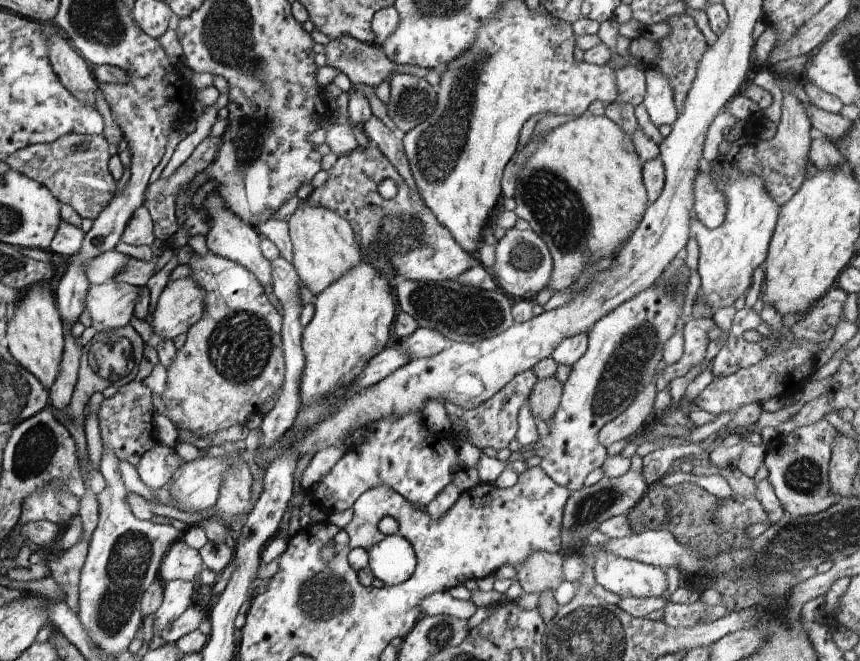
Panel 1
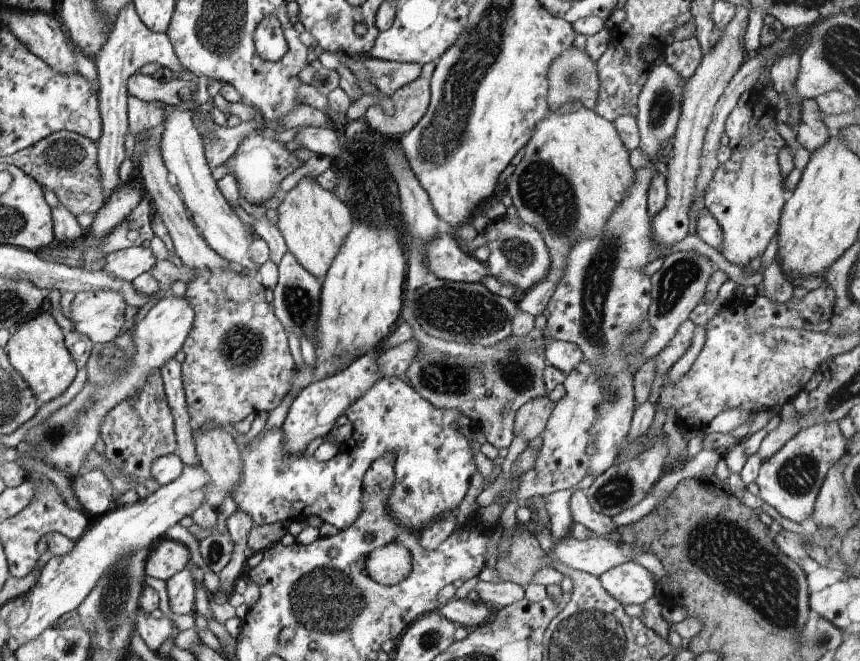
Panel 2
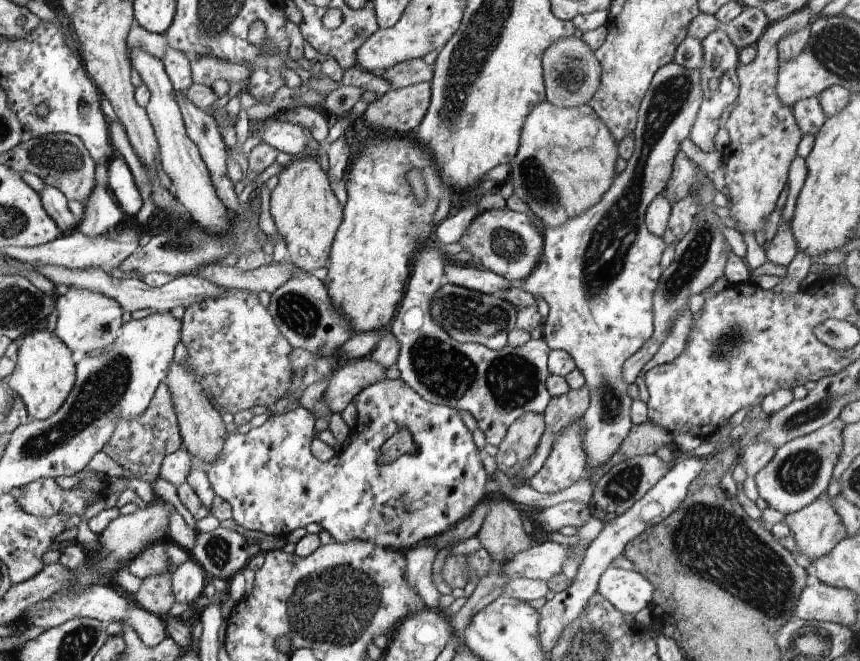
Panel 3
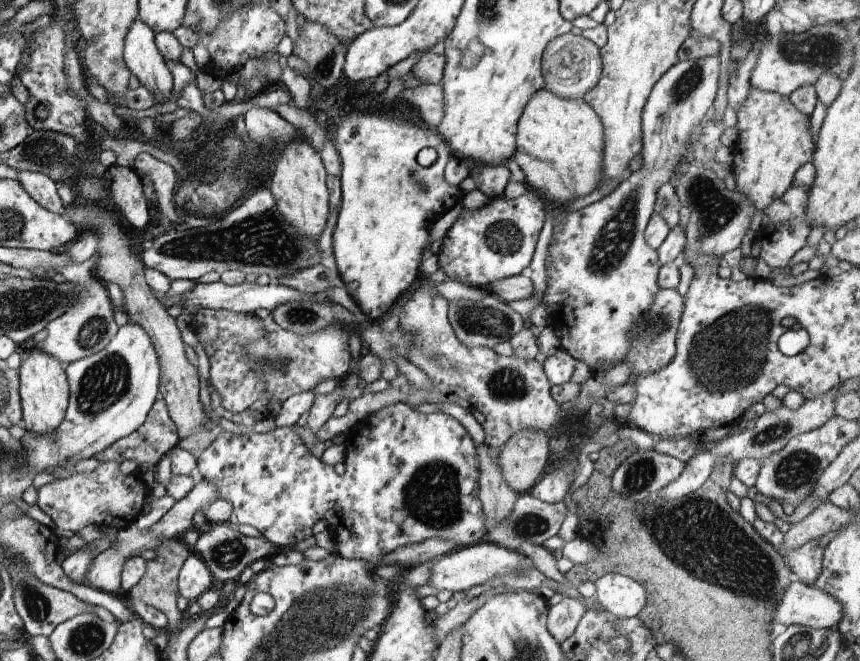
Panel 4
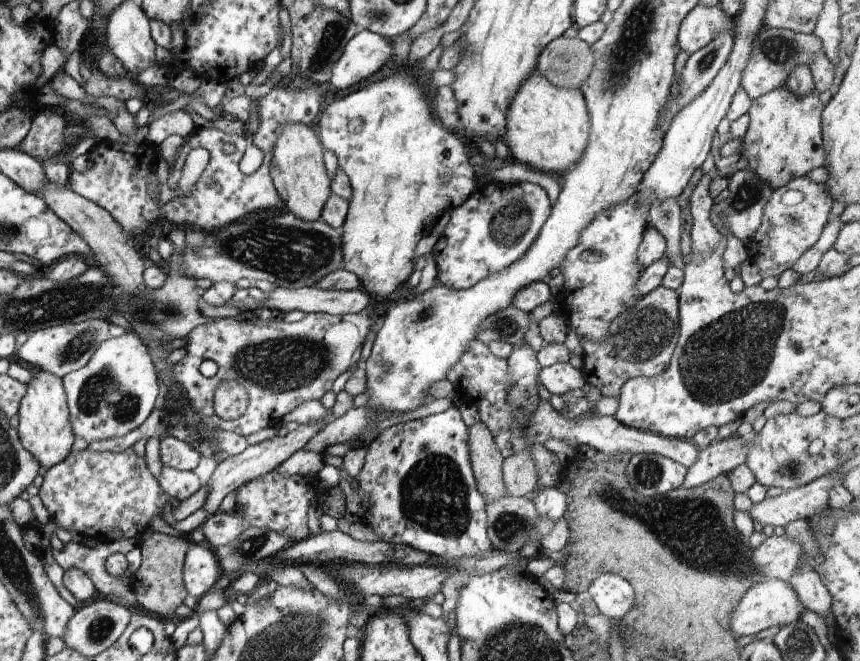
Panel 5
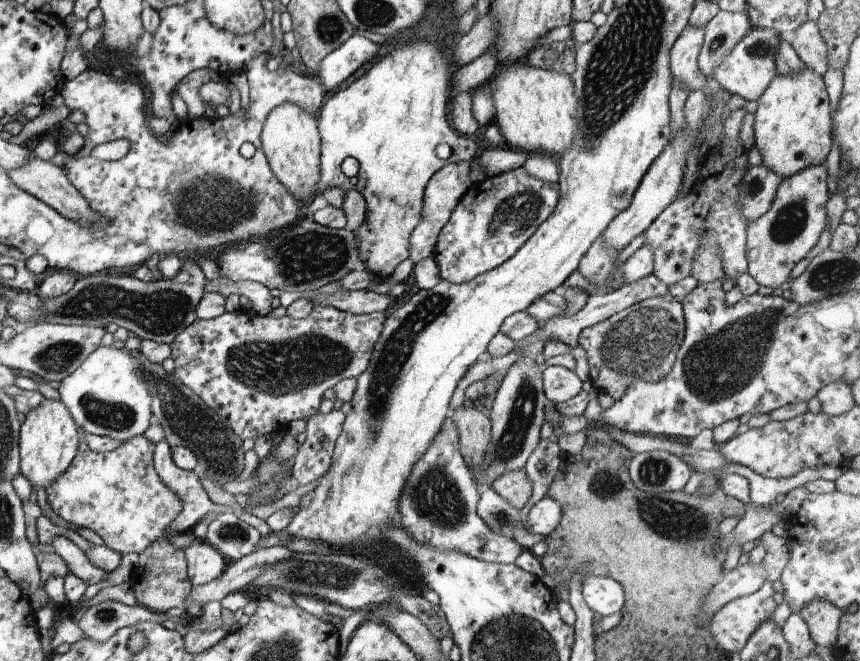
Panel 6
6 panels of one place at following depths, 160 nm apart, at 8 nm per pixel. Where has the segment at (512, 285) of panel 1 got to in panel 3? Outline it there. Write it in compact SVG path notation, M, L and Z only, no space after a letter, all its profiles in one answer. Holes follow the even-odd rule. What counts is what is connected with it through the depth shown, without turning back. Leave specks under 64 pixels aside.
M509 208L486 210L478 214L458 240L462 250L472 255L474 266L504 276L507 280L522 283L538 267L543 252L543 236L540 235L528 214Z

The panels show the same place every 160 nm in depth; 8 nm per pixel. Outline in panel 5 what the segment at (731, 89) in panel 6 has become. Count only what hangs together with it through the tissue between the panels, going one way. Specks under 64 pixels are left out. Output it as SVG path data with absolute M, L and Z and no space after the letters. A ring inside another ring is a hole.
M763 26L755 36L750 60L743 70L741 85L751 100L772 92L787 84L796 67L809 64L823 54L822 40L814 33L797 33L790 29L777 29Z

